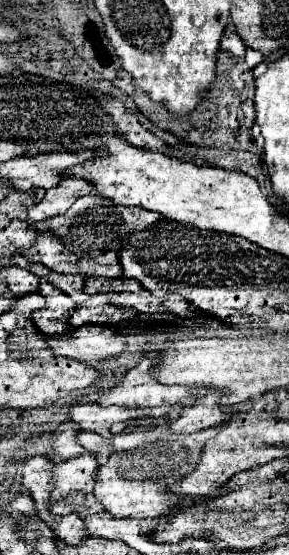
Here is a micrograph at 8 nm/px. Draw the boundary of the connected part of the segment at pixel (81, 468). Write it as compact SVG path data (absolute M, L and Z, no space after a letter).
M88 452L54 464L50 514L54 516L78 514L80 518L84 518L88 514L104 510L102 504L92 494L96 468L98 462Z

